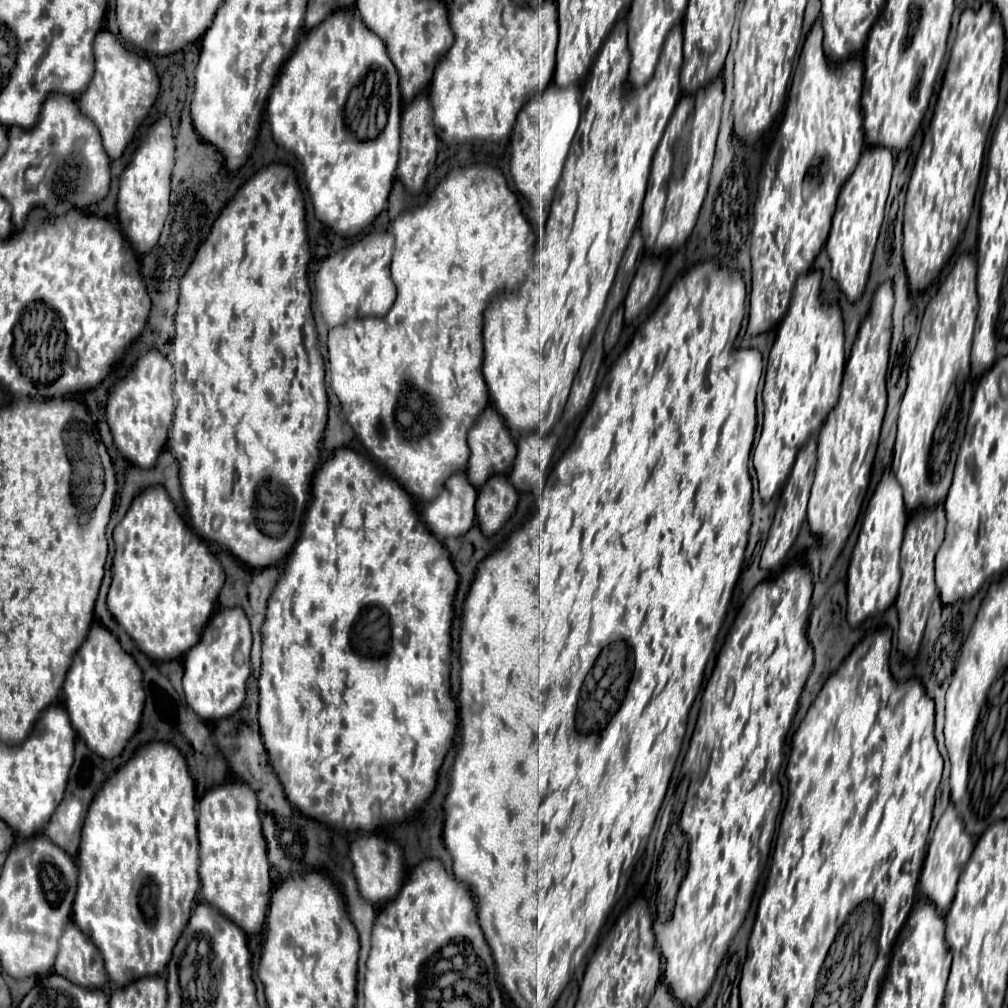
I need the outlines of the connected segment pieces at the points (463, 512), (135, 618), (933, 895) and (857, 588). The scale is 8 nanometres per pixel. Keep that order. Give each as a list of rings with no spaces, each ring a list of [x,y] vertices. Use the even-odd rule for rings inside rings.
[[[457,471],[445,479],[439,495],[423,507],[427,527],[443,537],[463,535],[475,521],[477,489],[469,483],[465,471]]]
[[[163,485],[147,487],[131,501],[125,519],[113,531],[113,541],[113,581],[107,597],[109,611],[137,647],[151,659],[171,661],[183,657],[199,641],[203,627],[215,609],[219,589],[225,583],[221,563],[213,553],[209,553],[207,543],[187,527]]]
[[[953,805],[947,807],[947,811],[943,813],[943,817],[937,823],[937,829],[933,833],[925,863],[923,863],[923,871],[921,871],[921,879],[919,879],[919,889],[921,893],[931,899],[935,903],[935,907],[945,913],[955,897],[955,887],[957,887],[957,879],[963,871],[963,867],[967,865],[969,857],[973,851],[973,837],[969,833],[965,833],[965,825],[959,819],[957,811]]]
[[[887,469],[867,503],[863,513],[861,531],[851,553],[851,563],[847,569],[847,621],[857,627],[863,619],[885,611],[897,597],[901,569],[899,569],[899,549],[903,541],[903,529],[907,523],[907,509],[903,505],[901,487],[893,481],[893,473]]]

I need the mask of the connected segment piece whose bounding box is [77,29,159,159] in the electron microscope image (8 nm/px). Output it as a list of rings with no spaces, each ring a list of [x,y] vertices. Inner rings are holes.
[[[101,29],[97,33],[93,53],[95,53],[95,75],[85,93],[79,95],[77,103],[81,113],[87,115],[97,125],[107,155],[111,159],[117,159],[123,155],[127,143],[135,135],[135,129],[153,107],[155,97],[159,93],[159,75],[151,61],[147,61],[139,53],[127,51],[107,29]]]

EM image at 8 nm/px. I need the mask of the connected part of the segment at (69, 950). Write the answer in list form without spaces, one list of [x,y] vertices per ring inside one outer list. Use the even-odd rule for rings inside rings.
[[[73,921],[67,923],[59,939],[55,973],[87,989],[103,987],[107,981],[107,971],[103,971],[103,957],[99,955],[99,949],[75,927]]]

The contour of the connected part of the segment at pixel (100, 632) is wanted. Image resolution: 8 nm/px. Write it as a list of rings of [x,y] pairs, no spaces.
[[[101,623],[91,625],[85,641],[75,651],[63,683],[63,695],[65,709],[77,735],[91,751],[105,759],[113,759],[123,751],[125,743],[139,725],[145,703],[139,665],[123,651],[117,637]]]

